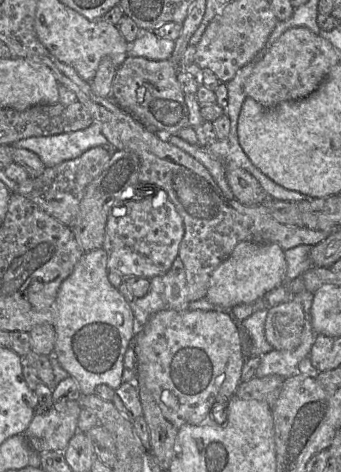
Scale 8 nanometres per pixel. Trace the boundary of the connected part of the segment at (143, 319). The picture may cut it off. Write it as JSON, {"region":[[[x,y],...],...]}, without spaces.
{"region":[[[178,256],[167,273],[149,280],[148,293],[130,303],[136,327],[143,327],[161,310],[171,309],[179,312],[189,310],[185,267]]]}

